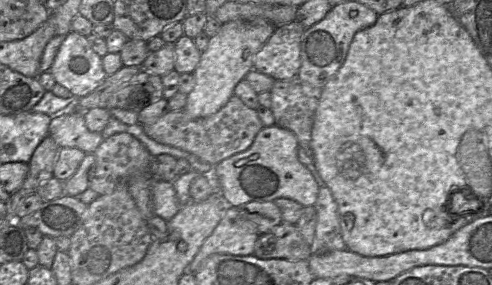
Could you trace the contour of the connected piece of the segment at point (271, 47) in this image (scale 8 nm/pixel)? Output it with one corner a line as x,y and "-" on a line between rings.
297,21
276,27
256,53
254,70
275,79
297,78
301,66
301,41
305,28

